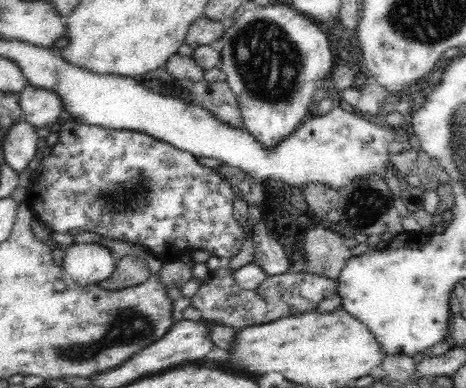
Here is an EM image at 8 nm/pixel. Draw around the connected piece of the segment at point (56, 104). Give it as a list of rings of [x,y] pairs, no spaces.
[[[28,85],[20,93],[19,104],[21,104],[21,114],[23,114],[22,120],[31,123],[37,129],[59,122],[59,114],[63,112],[63,101],[56,92],[45,88],[36,88],[35,86]]]

